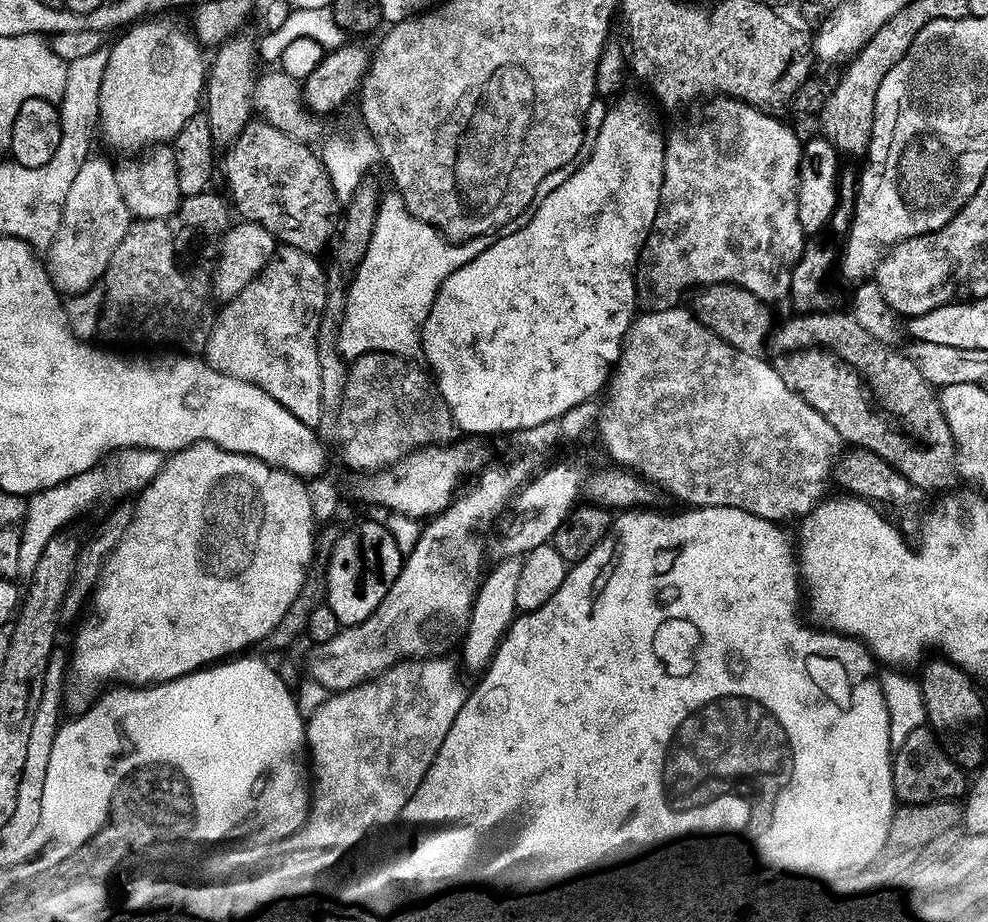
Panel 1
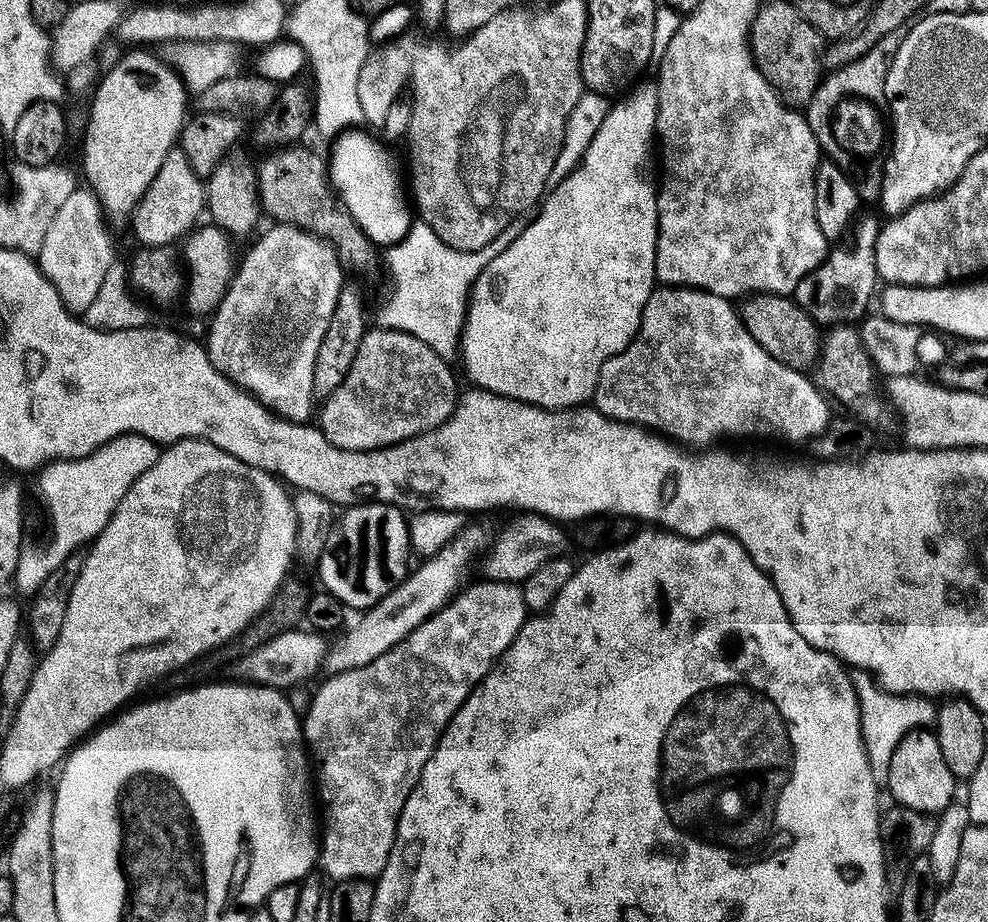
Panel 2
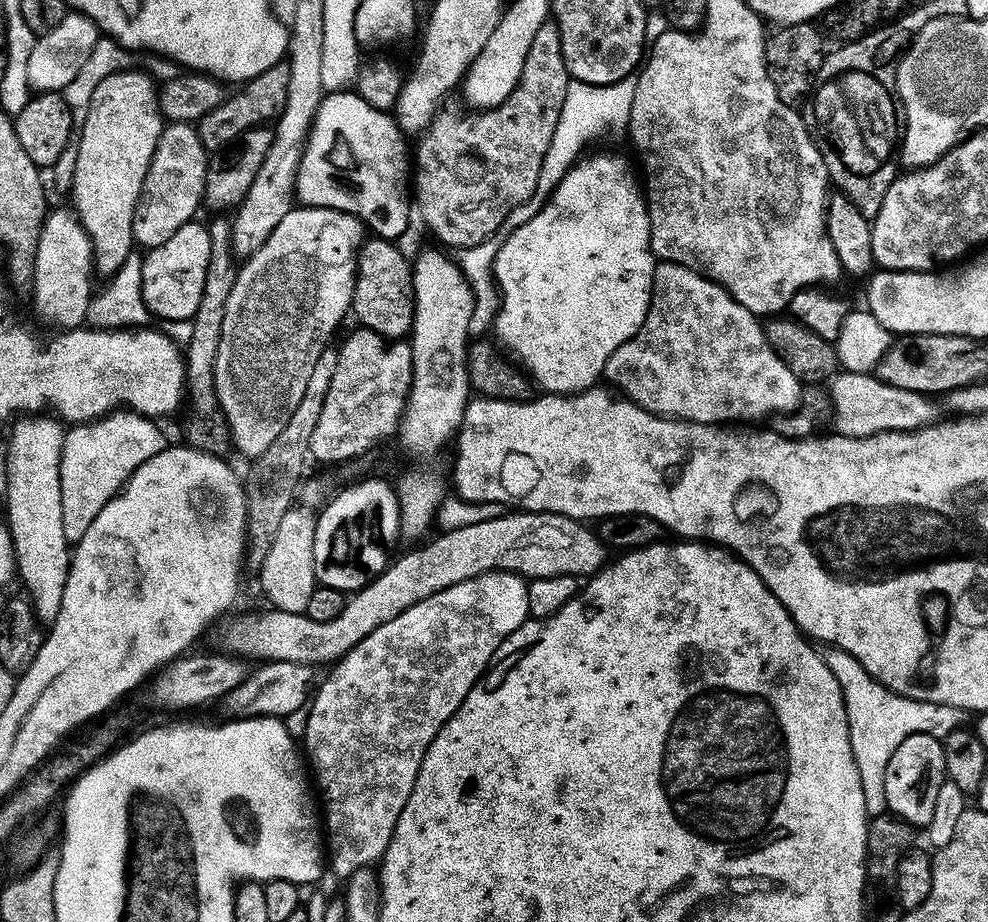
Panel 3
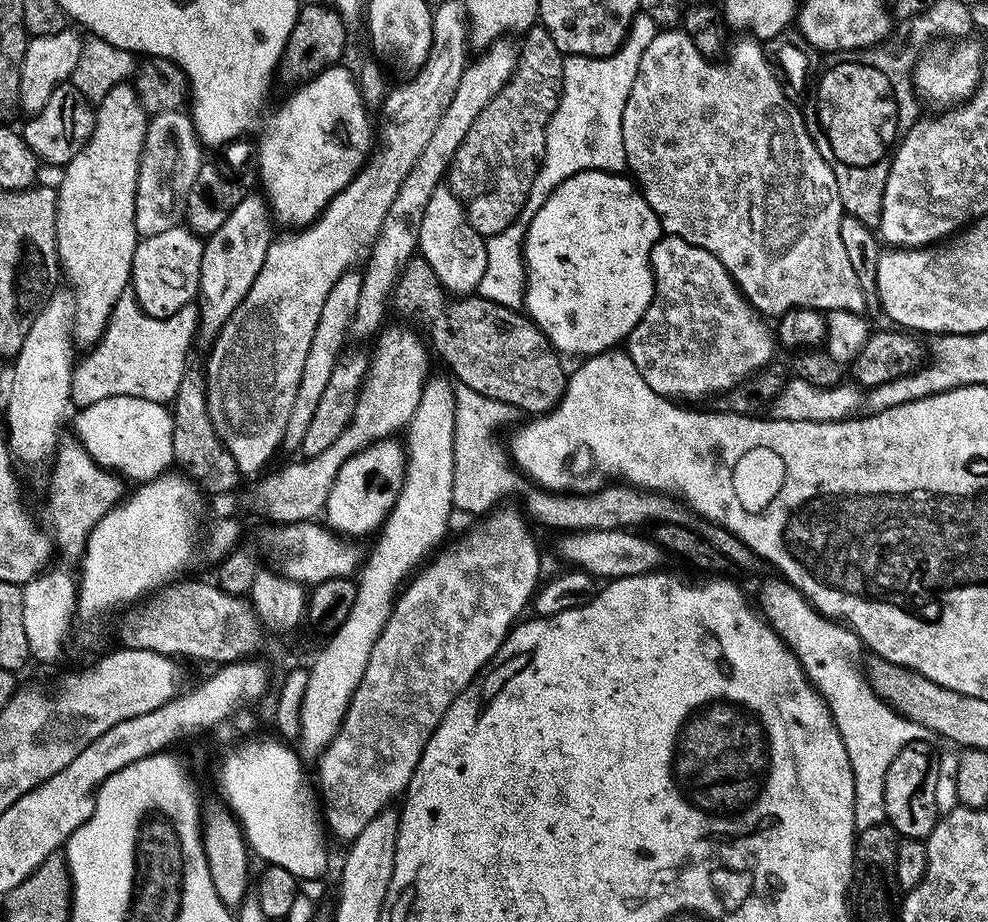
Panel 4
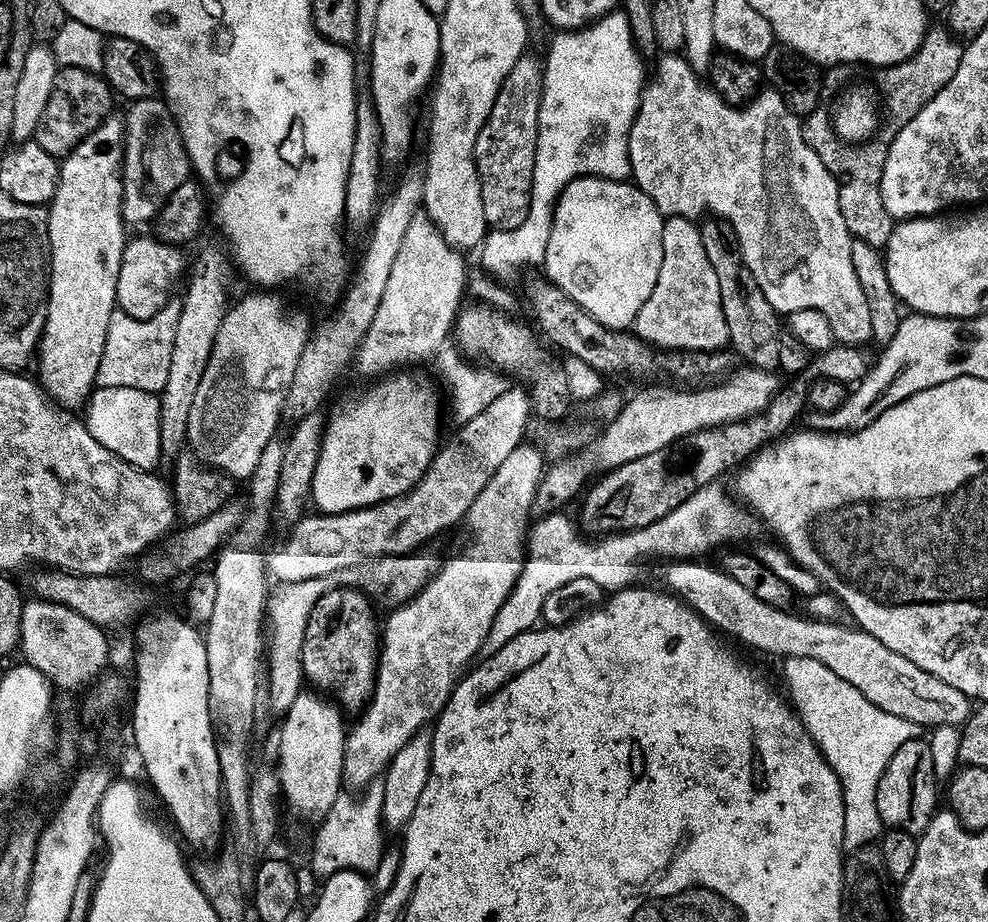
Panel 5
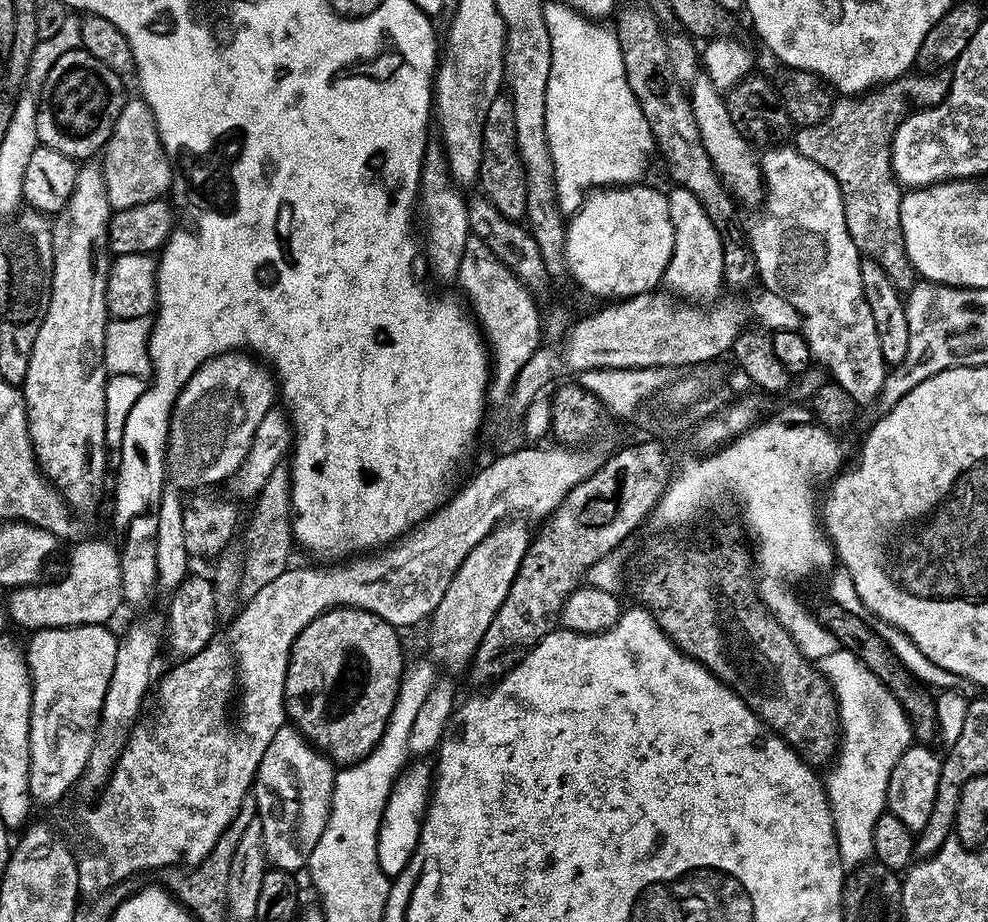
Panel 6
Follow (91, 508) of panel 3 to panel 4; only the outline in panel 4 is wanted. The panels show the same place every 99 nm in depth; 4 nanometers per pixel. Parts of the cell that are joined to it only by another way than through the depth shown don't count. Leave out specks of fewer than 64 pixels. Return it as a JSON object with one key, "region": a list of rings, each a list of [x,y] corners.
{"region":[[[110,396],[74,415],[76,438],[100,467],[141,484],[155,480],[173,465],[173,418],[165,405],[136,396]]]}

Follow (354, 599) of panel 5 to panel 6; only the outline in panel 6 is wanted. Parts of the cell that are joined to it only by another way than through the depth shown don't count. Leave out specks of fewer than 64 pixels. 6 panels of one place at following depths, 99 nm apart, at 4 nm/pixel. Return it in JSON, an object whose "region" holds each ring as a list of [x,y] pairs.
{"region":[[[331,608],[302,630],[292,647],[286,674],[284,706],[286,716],[303,736],[327,754],[337,765],[358,763],[376,748],[398,698],[406,653],[400,649],[401,633],[361,608]]]}

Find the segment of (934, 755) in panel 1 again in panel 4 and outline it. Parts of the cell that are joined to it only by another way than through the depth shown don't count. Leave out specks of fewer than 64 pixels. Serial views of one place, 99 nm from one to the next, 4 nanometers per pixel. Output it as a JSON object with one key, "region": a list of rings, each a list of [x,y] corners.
{"region":[[[916,740],[906,745],[890,762],[890,770],[886,770],[886,814],[887,823],[901,837],[910,840],[924,840],[936,825],[938,813],[934,806],[934,789],[936,789],[938,770],[934,759],[934,751],[924,740]]]}

